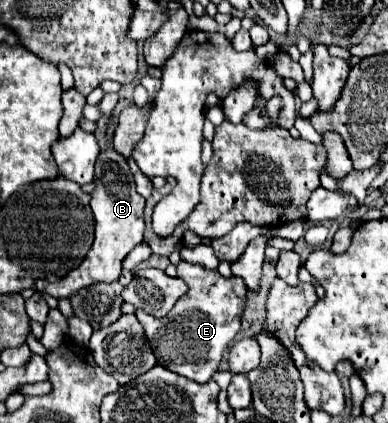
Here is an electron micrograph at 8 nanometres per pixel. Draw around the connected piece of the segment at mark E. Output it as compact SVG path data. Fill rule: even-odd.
M179 262L177 276L181 280L187 280L189 292L179 298L175 308L167 314L167 320L155 320L143 310L137 310L135 316L143 324L145 334L151 340L157 362L161 366L197 384L205 384L219 370L223 350L229 346L229 342L241 328L247 286L237 276L227 280L219 272L205 270L203 266L189 262Z

